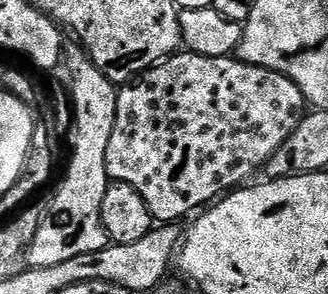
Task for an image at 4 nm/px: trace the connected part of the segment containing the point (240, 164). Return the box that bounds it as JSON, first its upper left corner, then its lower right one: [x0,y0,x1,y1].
[105,51,307,223]

